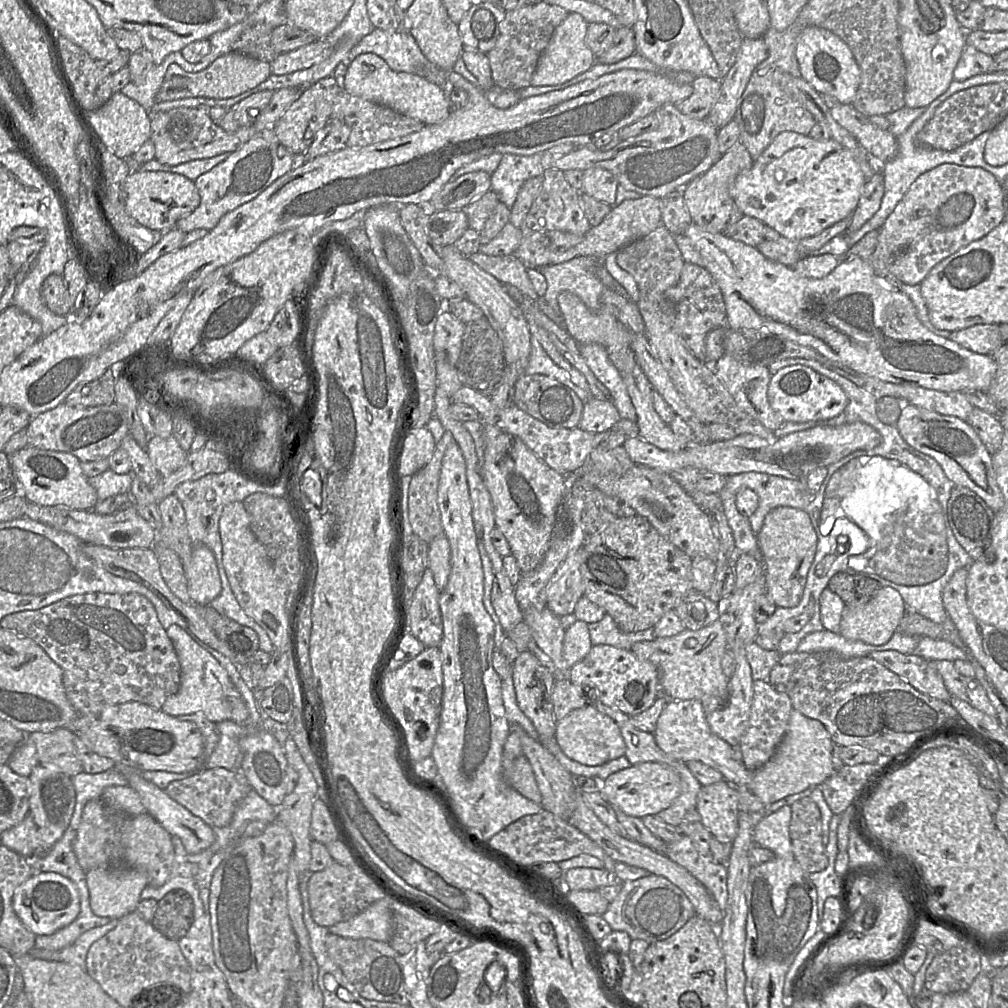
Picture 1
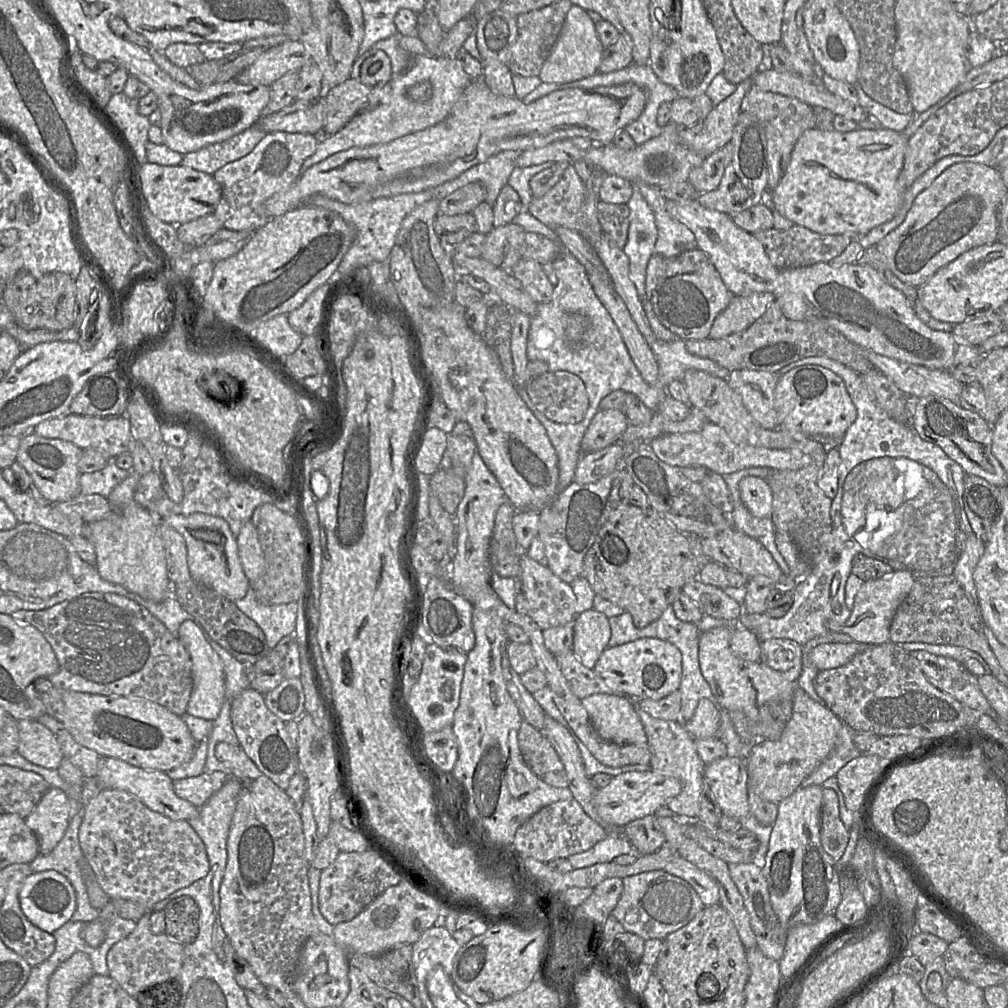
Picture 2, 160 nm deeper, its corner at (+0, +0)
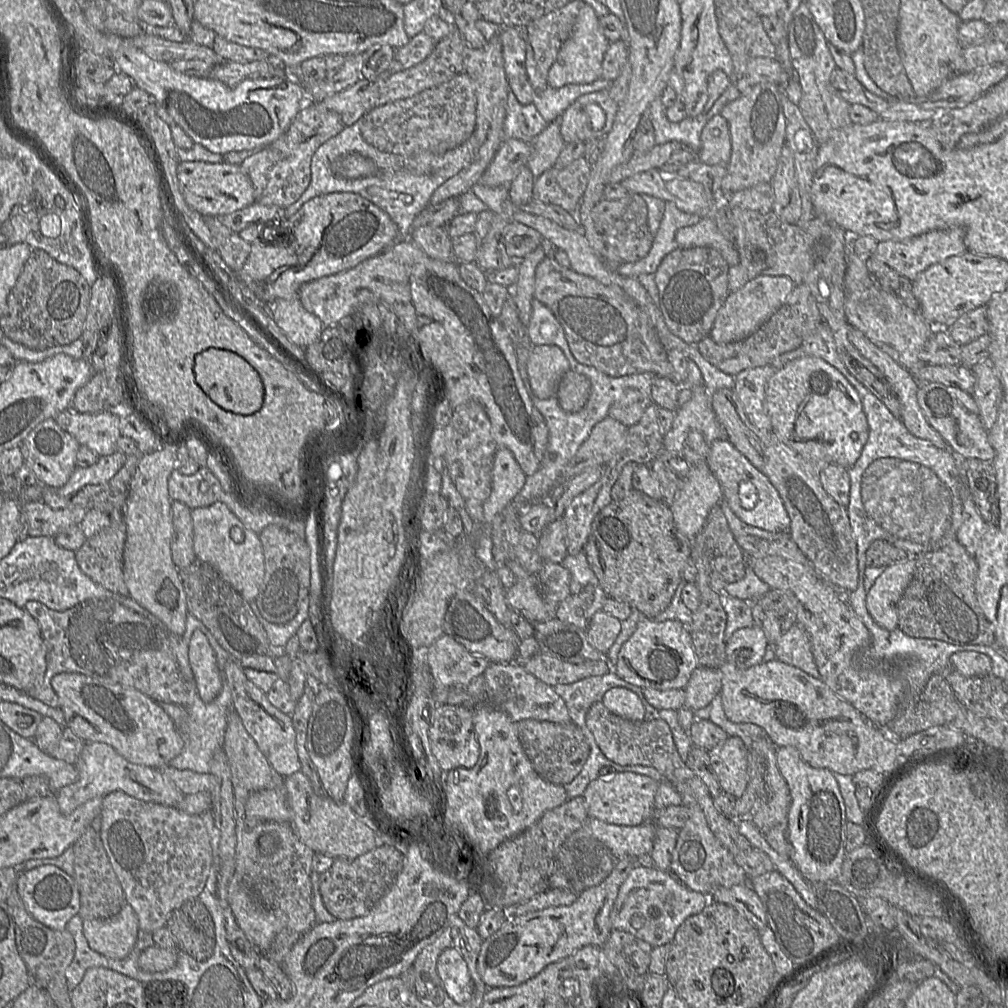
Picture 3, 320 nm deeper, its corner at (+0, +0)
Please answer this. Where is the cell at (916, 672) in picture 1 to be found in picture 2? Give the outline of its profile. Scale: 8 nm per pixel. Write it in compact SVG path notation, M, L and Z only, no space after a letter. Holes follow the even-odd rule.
M926 651L908 653L918 661L922 672L936 688L962 704L997 719L996 713L979 688L978 677L966 670L962 663Z

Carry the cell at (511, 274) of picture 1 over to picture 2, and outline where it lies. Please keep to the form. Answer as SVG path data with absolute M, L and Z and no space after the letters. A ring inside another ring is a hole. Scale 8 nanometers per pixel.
M521 257L509 271L537 303L551 299L555 285L544 273L540 262Z

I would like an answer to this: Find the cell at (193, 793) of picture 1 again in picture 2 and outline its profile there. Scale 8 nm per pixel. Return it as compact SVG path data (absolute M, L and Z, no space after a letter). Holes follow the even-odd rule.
M222 771L205 773L194 777L182 778L173 782L175 794L198 809L216 793L230 778Z

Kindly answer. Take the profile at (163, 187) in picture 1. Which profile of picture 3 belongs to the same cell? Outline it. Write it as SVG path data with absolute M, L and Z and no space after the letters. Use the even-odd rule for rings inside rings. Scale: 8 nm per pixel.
M204 161L179 162L177 178L180 192L189 207L206 216L222 216L250 206L255 202L255 192L249 177L244 174L240 165L221 163L208 163Z

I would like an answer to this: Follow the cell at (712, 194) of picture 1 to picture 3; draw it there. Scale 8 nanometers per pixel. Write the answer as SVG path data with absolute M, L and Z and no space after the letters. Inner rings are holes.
M772 83L757 84L722 109L721 115L729 124L731 136L731 158L721 183L722 197L772 181L782 148L786 144L782 89Z

